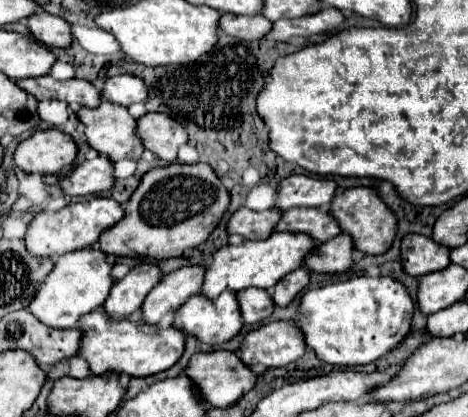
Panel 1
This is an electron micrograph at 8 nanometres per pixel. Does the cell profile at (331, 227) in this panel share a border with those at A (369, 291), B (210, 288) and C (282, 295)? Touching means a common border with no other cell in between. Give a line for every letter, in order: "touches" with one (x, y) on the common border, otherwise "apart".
A: apart
B: touches (299, 233)
C: apart

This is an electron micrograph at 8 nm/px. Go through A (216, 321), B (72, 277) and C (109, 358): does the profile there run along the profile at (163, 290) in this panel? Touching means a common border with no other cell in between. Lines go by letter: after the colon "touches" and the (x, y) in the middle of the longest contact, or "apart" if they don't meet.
A: touches (187, 300)
B: apart
C: touches (143, 320)

